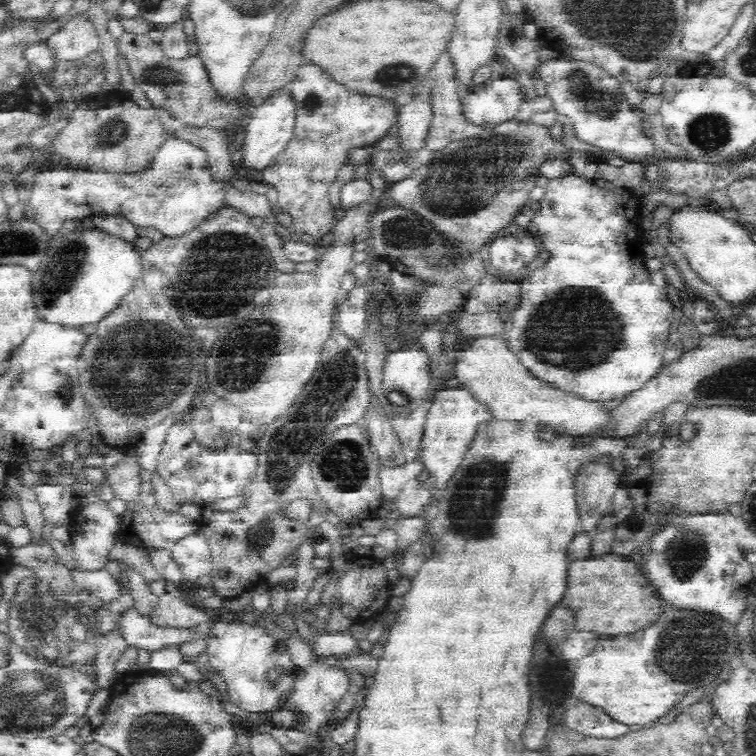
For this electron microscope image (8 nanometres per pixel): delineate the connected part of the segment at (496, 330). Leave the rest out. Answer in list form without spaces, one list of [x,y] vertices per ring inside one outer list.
[[[463,312],[458,316],[458,327],[462,339],[477,337],[478,335],[498,335],[503,333],[504,319],[502,313],[490,312],[470,314]]]

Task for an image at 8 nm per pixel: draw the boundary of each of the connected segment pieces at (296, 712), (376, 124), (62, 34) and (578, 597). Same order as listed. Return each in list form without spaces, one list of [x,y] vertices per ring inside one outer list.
[[[340,660],[313,663],[304,671],[295,671],[295,676],[294,688],[292,688],[290,698],[283,704],[283,709],[292,712],[292,716],[295,716],[296,719],[290,726],[283,728],[316,734],[324,726],[330,726],[337,702],[349,689],[350,678],[342,668]]]
[[[302,66],[294,82],[291,81],[286,89],[296,105],[293,136],[287,148],[275,159],[274,165],[263,170],[261,183],[278,191],[278,206],[292,218],[291,229],[315,236],[316,241],[319,241],[322,236],[330,234],[337,224],[337,208],[330,199],[329,191],[330,186],[336,181],[338,170],[348,164],[352,148],[376,145],[398,124],[399,103],[376,96],[360,96],[360,93],[350,94],[353,91],[338,84],[324,70],[318,70],[316,66]]]
[[[86,13],[75,14],[46,43],[53,50],[55,62],[82,61],[99,49],[100,35]]]
[[[612,553],[601,557],[589,557],[586,560],[574,560],[567,566],[568,582],[562,598],[566,608],[554,608],[542,626],[542,634],[546,638],[564,638],[566,634],[576,630],[588,630],[598,636],[618,636],[632,634],[648,628],[662,614],[658,592],[648,586],[642,564],[634,564],[633,560],[625,560]]]

